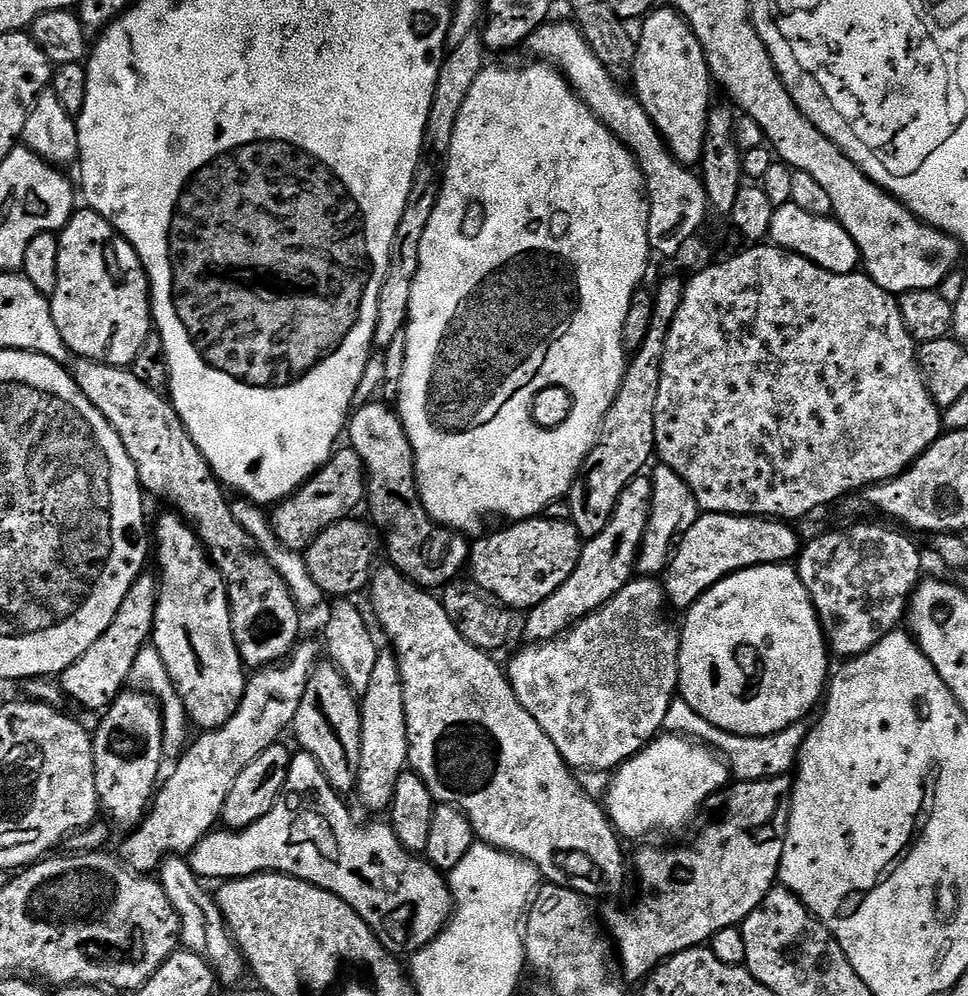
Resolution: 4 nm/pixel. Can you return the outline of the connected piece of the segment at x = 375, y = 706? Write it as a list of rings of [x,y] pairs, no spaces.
[[[381,651],[378,663],[374,665],[374,675],[370,678],[370,686],[362,694],[362,703],[360,706],[360,762],[356,768],[356,786],[355,795],[360,795],[360,800],[369,808],[372,814],[380,814],[380,811],[387,809],[394,798],[394,786],[398,782],[400,775],[405,772],[408,764],[408,731],[406,730],[406,710],[404,709],[404,687],[402,686],[402,674],[400,673],[400,663],[396,661],[395,655],[391,651]]]

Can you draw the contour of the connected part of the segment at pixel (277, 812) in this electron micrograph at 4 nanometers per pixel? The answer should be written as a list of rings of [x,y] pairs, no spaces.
[[[297,751],[295,755],[293,755],[282,794],[278,798],[274,810],[270,810],[270,814],[266,814],[266,818],[254,822],[249,828],[241,828],[239,830],[213,830],[208,833],[206,838],[202,838],[202,842],[198,842],[196,849],[190,853],[190,863],[196,875],[205,881],[216,879],[216,882],[236,880],[240,876],[258,876],[262,872],[278,872],[281,876],[293,876],[299,880],[304,880],[307,884],[318,886],[330,894],[341,896],[341,898],[367,922],[372,933],[377,936],[389,952],[393,954],[401,954],[400,952],[411,954],[420,948],[424,948],[443,928],[447,928],[449,920],[452,919],[454,905],[452,902],[452,892],[448,889],[448,881],[445,873],[441,872],[439,868],[434,867],[433,864],[429,864],[427,859],[408,852],[407,849],[402,846],[402,842],[398,842],[396,830],[392,827],[391,823],[384,821],[383,824],[380,818],[376,818],[373,819],[376,820],[373,824],[356,824],[355,818],[352,817],[351,810],[344,805],[345,797],[337,792],[336,789],[332,787],[332,783],[329,782],[325,765],[321,763],[321,761],[320,765],[319,762],[315,760],[317,757],[313,755],[311,751],[303,751],[304,752],[300,753]]]

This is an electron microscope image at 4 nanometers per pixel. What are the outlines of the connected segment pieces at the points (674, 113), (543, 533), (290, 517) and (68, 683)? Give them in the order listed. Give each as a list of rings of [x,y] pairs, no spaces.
[[[660,6],[649,12],[647,16],[643,17],[640,26],[630,81],[631,87],[634,89],[634,95],[646,110],[648,117],[654,122],[654,126],[664,139],[664,145],[672,153],[672,157],[679,164],[685,166],[699,165],[704,153],[708,110],[714,104],[714,100],[712,100],[714,81],[712,73],[708,70],[706,54],[694,34],[694,30],[684,21],[684,17],[671,6],[665,6],[665,8]]]
[[[533,518],[517,520],[507,525],[501,532],[492,537],[484,536],[472,548],[471,579],[476,581],[482,590],[497,596],[506,607],[513,610],[531,610],[538,606],[578,566],[582,547],[580,531],[566,520],[551,518]]]
[[[351,446],[337,447],[331,458],[293,496],[287,496],[271,509],[272,529],[278,542],[292,552],[303,553],[322,530],[334,526],[339,520],[349,519],[355,513],[352,511],[365,503],[367,491],[362,458],[358,458]]]
[[[142,574],[130,586],[126,598],[122,598],[122,606],[118,606],[118,614],[114,614],[114,622],[74,662],[65,672],[61,672],[58,677],[58,683],[62,689],[63,695],[68,696],[76,704],[81,704],[84,708],[89,708],[95,714],[103,713],[110,705],[125,691],[126,685],[132,679],[132,670],[134,668],[134,658],[138,658],[140,651],[152,639],[152,627],[156,621],[156,603],[160,593],[160,585],[155,575]]]

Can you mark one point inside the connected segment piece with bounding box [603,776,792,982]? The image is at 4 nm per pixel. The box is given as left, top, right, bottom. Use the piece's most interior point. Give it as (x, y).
(690, 893)

